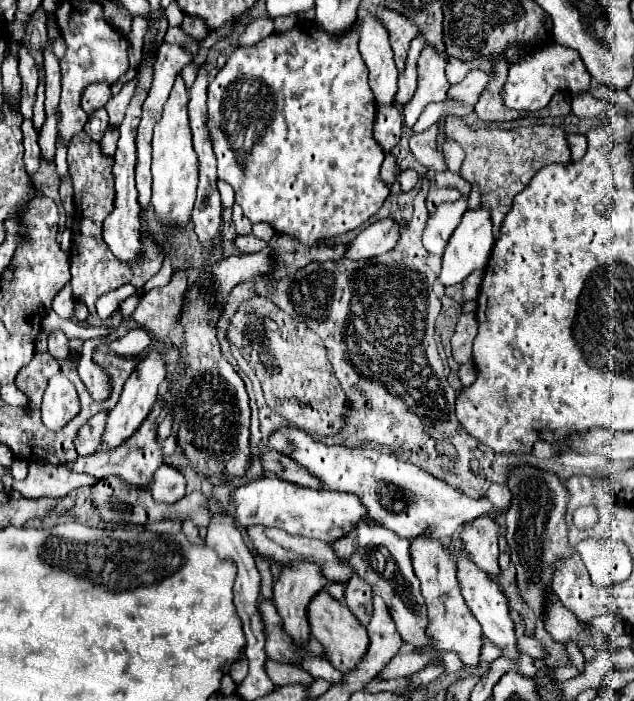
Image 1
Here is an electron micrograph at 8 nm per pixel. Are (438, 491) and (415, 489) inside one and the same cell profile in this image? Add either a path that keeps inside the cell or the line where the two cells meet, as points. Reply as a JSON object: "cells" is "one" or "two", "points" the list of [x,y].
{"cells":"one","points":[[427,491]]}

